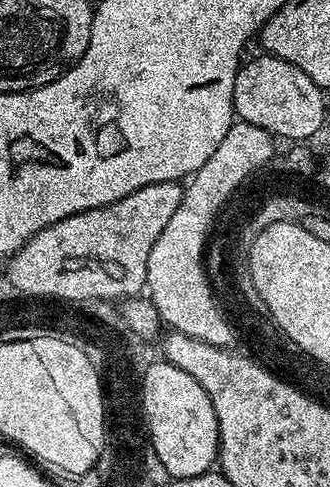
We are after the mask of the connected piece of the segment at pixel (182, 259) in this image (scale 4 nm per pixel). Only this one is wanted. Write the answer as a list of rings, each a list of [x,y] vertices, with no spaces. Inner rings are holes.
[[[171,216],[171,220],[167,220],[167,228],[159,232],[159,240],[155,240],[155,248],[151,248],[151,256],[147,260],[147,297],[157,309],[162,323],[170,331],[178,330],[212,346],[229,348],[234,345],[233,326],[225,319],[224,312],[217,307],[217,302],[213,299],[213,290],[209,287],[209,278],[205,275],[205,266],[201,263],[205,258],[205,241],[209,238],[211,231],[208,228],[187,228],[187,224],[183,226],[177,217]]]

